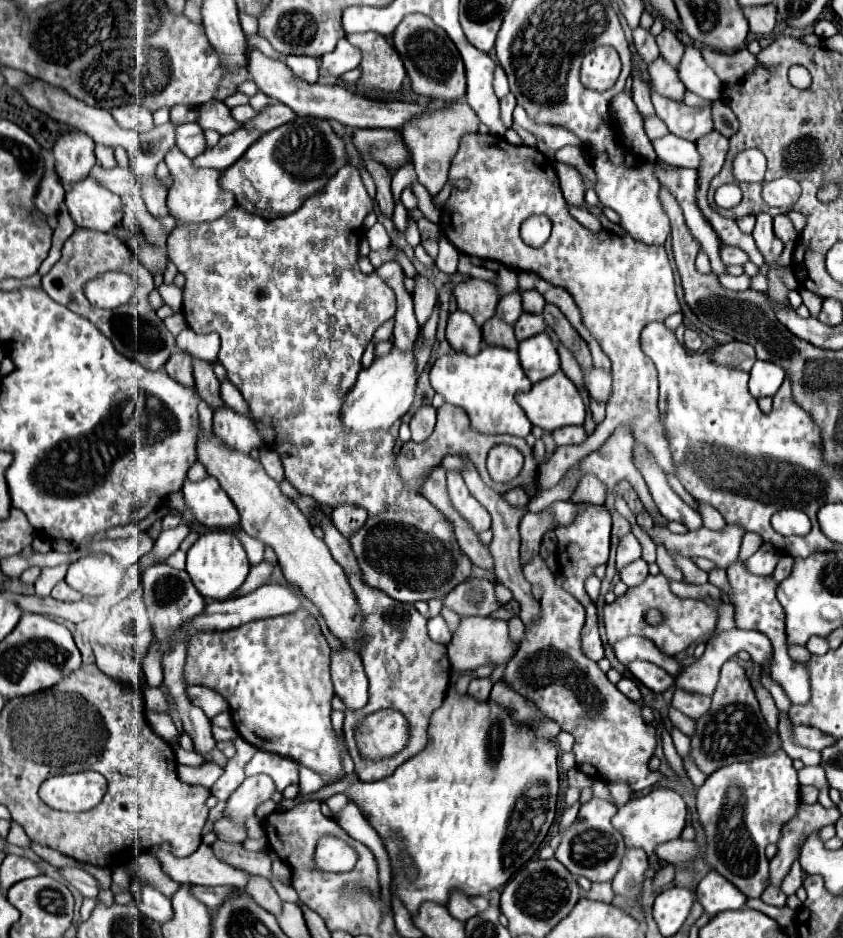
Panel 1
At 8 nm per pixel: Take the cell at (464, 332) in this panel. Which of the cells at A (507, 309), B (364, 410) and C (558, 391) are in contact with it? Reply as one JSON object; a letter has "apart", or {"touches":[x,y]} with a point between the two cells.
{"A":"apart","B":"apart","C":"apart"}

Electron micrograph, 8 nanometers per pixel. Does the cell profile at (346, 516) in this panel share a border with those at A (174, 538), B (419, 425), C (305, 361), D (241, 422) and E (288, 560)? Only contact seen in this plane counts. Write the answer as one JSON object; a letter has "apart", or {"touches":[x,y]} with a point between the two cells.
{"A":"apart","B":"apart","C":{"touches":[355,504]},"D":"apart","E":"apart"}

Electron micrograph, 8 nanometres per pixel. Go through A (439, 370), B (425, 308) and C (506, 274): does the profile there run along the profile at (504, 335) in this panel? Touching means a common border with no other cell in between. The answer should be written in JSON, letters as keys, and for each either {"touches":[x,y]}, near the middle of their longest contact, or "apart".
{"A":{"touches":[501,345]},"B":"apart","C":"apart"}

